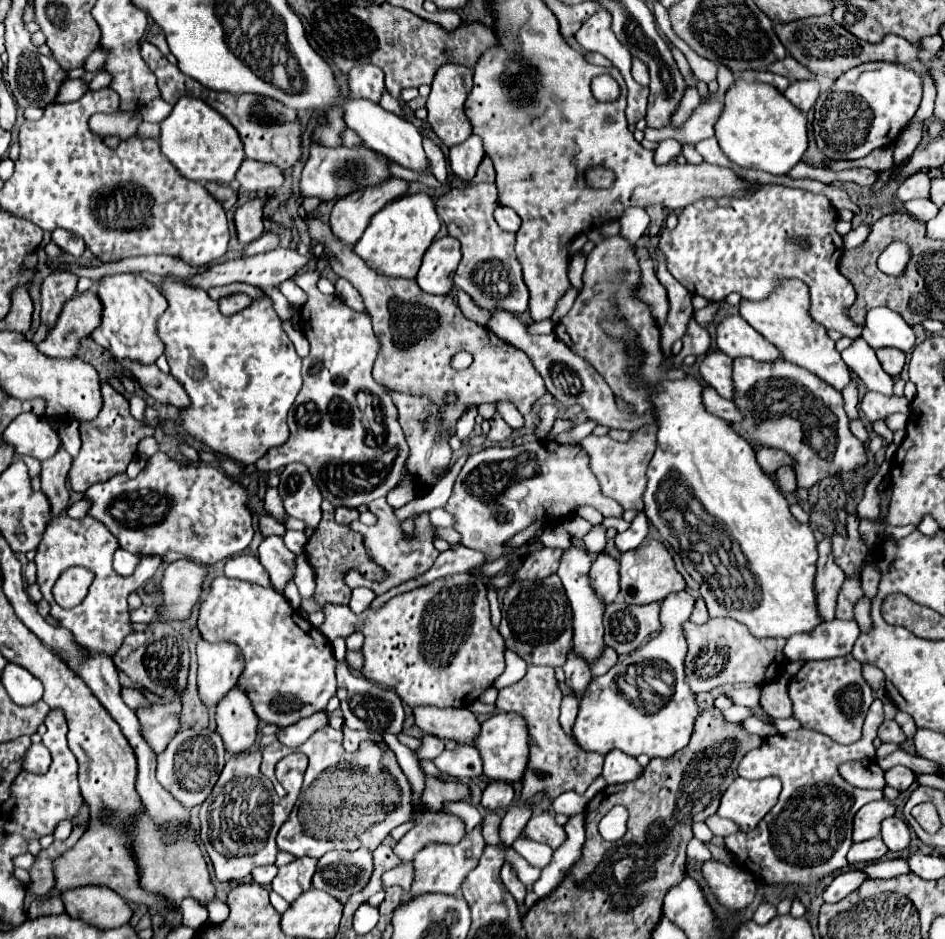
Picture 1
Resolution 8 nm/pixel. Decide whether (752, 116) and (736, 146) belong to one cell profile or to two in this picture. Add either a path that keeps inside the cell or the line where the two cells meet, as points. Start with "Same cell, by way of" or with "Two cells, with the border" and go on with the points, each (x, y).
Same cell, by way of (744, 132)

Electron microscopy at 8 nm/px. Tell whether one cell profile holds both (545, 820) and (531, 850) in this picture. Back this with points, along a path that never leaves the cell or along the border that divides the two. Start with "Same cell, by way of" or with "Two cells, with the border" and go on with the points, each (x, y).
Two cells, with the border (521, 836), (529, 841), (546, 843), (554, 850)

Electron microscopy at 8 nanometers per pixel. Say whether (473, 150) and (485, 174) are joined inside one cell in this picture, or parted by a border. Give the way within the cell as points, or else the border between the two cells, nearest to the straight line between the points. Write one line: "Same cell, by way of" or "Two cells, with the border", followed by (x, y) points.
Two cells, with the border (467, 183), (475, 177), (477, 169), (486, 154)

